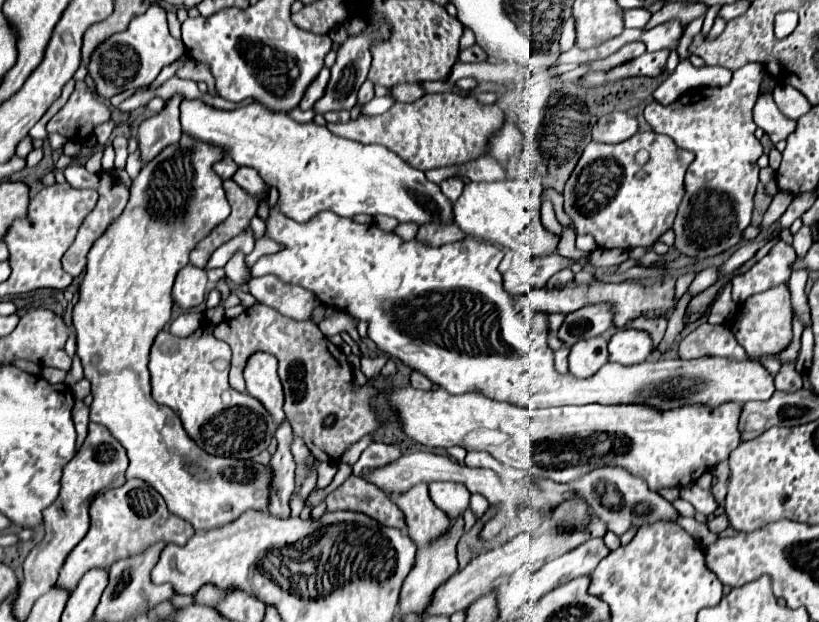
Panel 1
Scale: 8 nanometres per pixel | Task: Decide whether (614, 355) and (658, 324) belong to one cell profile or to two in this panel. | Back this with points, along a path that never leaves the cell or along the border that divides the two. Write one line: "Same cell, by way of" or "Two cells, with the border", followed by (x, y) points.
Two cells, with the border (630, 327), (636, 329), (643, 329), (647, 332), (650, 332), (652, 339), (654, 340), (654, 349), (656, 350)

